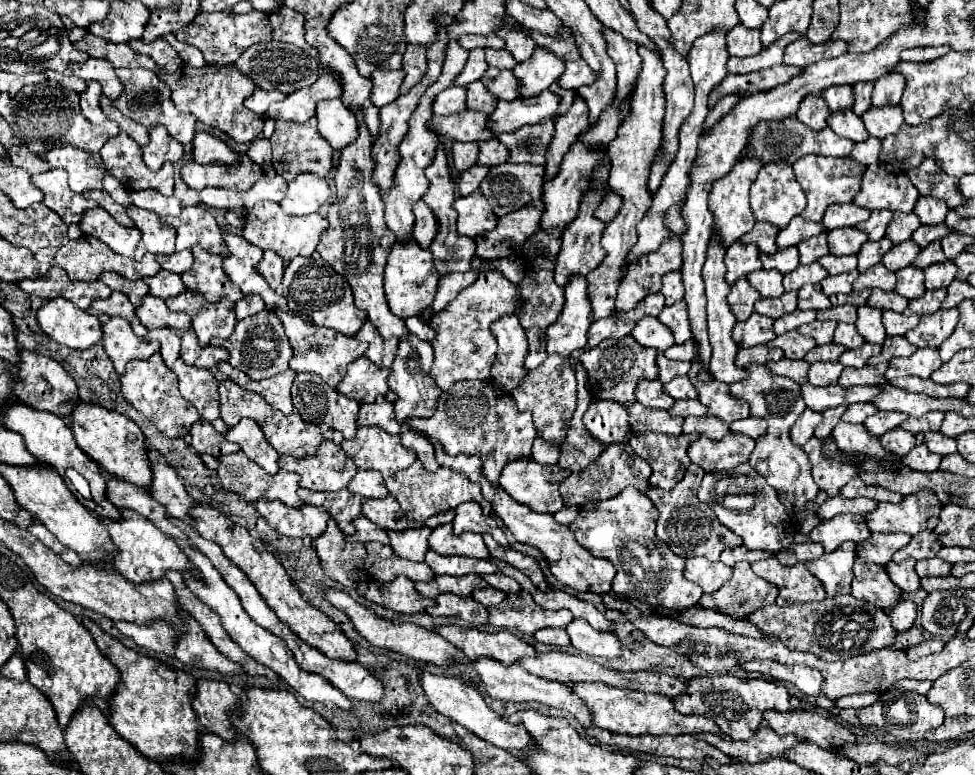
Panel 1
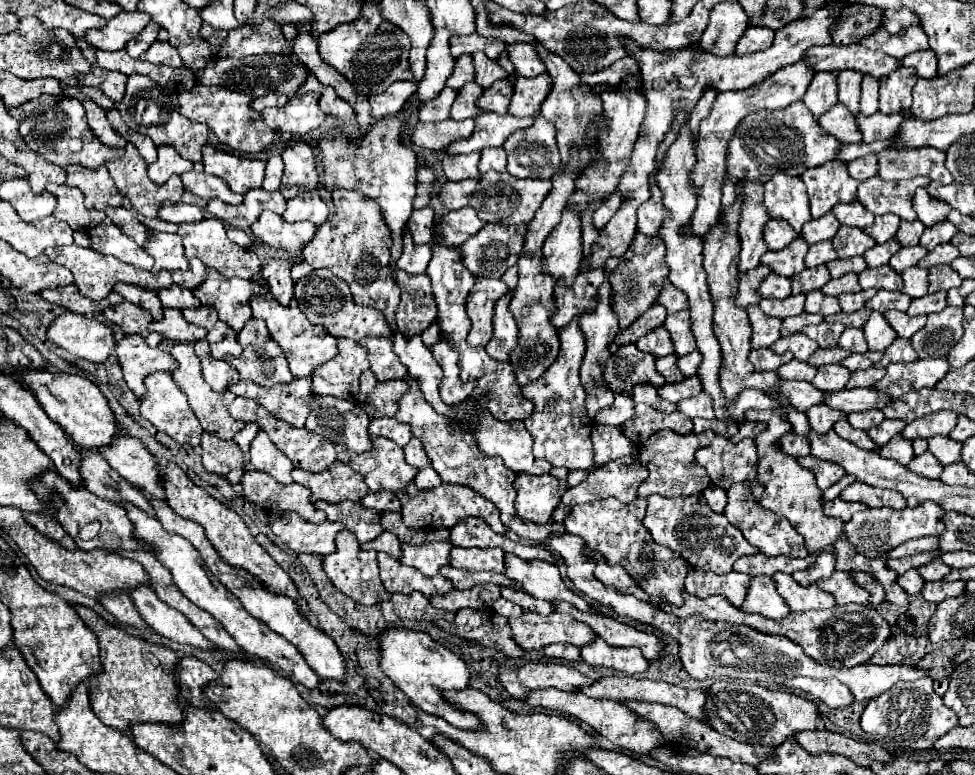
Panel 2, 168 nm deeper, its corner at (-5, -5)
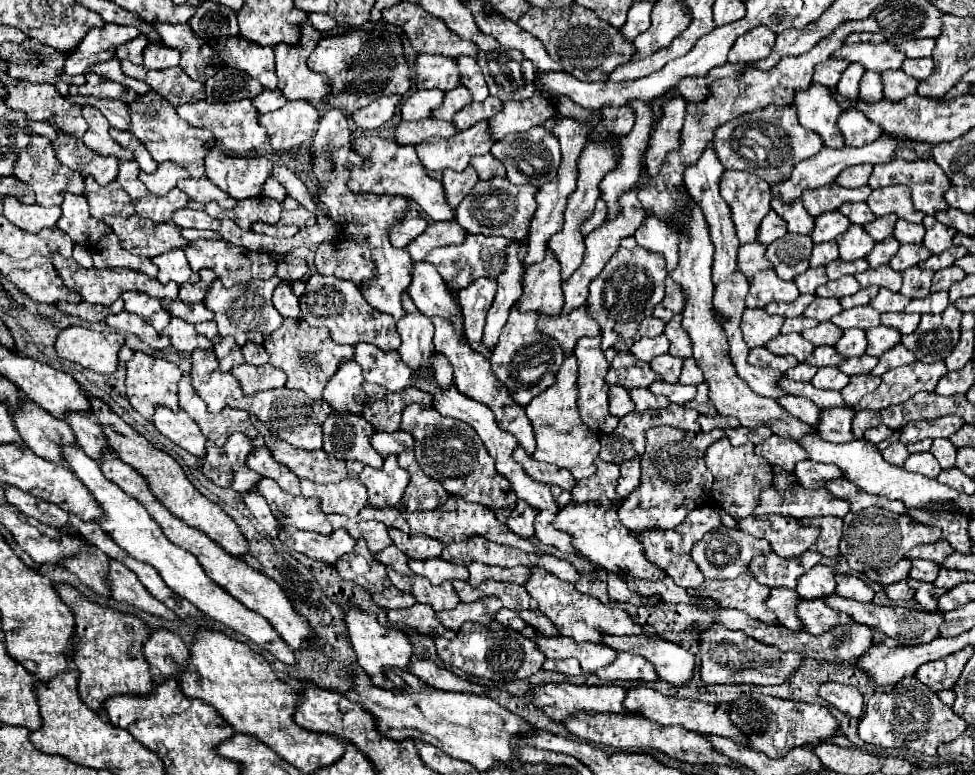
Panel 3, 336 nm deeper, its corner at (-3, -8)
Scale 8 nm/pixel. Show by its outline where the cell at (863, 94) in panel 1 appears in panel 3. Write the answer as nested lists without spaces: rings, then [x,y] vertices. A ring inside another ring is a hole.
[[[866,70],[860,82],[860,96],[862,100],[882,100],[884,98],[884,86],[882,76],[878,72]]]

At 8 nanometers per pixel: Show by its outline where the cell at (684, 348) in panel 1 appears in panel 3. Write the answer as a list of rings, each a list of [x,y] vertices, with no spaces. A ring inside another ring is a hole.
[[[686,358],[684,360],[684,368],[682,368],[682,374],[680,374],[680,384],[702,384],[704,382],[704,376],[702,376],[702,370],[698,368],[696,360],[694,358]]]

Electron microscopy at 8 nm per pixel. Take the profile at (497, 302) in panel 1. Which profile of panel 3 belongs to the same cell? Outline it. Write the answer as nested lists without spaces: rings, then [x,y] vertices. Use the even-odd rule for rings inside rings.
[[[478,278],[470,286],[458,290],[458,300],[464,316],[464,330],[468,340],[482,340],[486,312],[492,306],[496,292],[494,278]]]

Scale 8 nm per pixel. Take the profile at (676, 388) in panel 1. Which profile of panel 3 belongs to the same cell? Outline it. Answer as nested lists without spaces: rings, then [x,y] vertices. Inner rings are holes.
[[[656,380],[650,384],[650,392],[666,396],[674,404],[686,404],[696,396],[696,386],[682,386],[682,384],[670,384],[664,380]]]

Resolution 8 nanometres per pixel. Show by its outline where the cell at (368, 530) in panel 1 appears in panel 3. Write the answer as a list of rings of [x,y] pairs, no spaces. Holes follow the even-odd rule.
[[[392,544],[390,548],[384,548],[382,552],[374,554],[374,558],[376,558],[380,564],[384,564],[386,568],[394,568],[396,572],[402,572],[402,574],[406,574],[406,576],[412,574],[412,572],[410,572],[410,566],[408,566],[408,556],[406,556],[404,552],[400,552],[394,544]]]

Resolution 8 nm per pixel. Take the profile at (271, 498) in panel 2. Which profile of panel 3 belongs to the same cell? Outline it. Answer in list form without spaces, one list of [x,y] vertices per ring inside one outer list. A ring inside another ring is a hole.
[[[264,478],[256,490],[266,498],[272,514],[282,526],[296,526],[300,530],[314,530],[320,534],[332,532],[332,526],[326,514],[320,510],[320,500],[292,496],[284,492],[270,478]]]

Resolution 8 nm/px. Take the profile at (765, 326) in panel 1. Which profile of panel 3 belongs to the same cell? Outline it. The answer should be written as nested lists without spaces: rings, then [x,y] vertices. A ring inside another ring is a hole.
[[[746,308],[744,316],[742,316],[744,340],[750,348],[764,346],[768,340],[772,340],[774,336],[780,334],[782,324],[784,324],[782,316],[768,314],[766,310],[758,310],[758,308],[754,308],[754,310]]]

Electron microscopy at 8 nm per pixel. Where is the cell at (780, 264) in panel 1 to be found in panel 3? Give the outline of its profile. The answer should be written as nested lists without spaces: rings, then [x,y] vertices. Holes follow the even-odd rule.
[[[786,234],[768,246],[766,258],[774,264],[774,270],[782,280],[794,280],[808,270],[812,246],[814,242],[810,236]]]

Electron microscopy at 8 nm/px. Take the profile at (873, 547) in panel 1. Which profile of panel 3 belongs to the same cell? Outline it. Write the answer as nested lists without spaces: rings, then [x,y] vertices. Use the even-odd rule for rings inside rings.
[[[938,540],[934,544],[922,544],[922,546],[914,546],[906,558],[914,560],[914,558],[922,558],[922,560],[932,560],[936,564],[942,564],[950,554],[954,554],[954,548],[950,544],[946,544],[946,540]]]

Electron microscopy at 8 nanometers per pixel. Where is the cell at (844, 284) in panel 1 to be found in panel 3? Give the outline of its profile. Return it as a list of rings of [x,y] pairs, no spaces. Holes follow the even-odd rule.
[[[842,276],[834,282],[826,282],[824,286],[818,288],[816,296],[824,296],[824,298],[842,298],[842,296],[850,296],[854,292],[860,290],[860,284],[856,282],[854,276]]]

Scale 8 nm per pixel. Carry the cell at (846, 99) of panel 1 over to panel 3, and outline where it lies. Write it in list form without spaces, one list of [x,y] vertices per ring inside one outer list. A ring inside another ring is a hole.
[[[852,62],[852,64],[844,70],[844,74],[842,74],[842,78],[840,78],[838,86],[836,86],[838,92],[842,92],[842,96],[850,96],[850,100],[854,100],[854,96],[858,96],[858,86],[860,86],[862,74],[864,74],[862,64]]]

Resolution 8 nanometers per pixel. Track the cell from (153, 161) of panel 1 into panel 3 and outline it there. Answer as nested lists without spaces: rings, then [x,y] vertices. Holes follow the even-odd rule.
[[[170,162],[160,164],[154,174],[140,172],[140,180],[146,184],[146,188],[154,196],[164,196],[172,188],[176,188],[176,182],[182,178],[188,178],[188,172],[184,168],[180,168],[178,164],[170,164]]]

